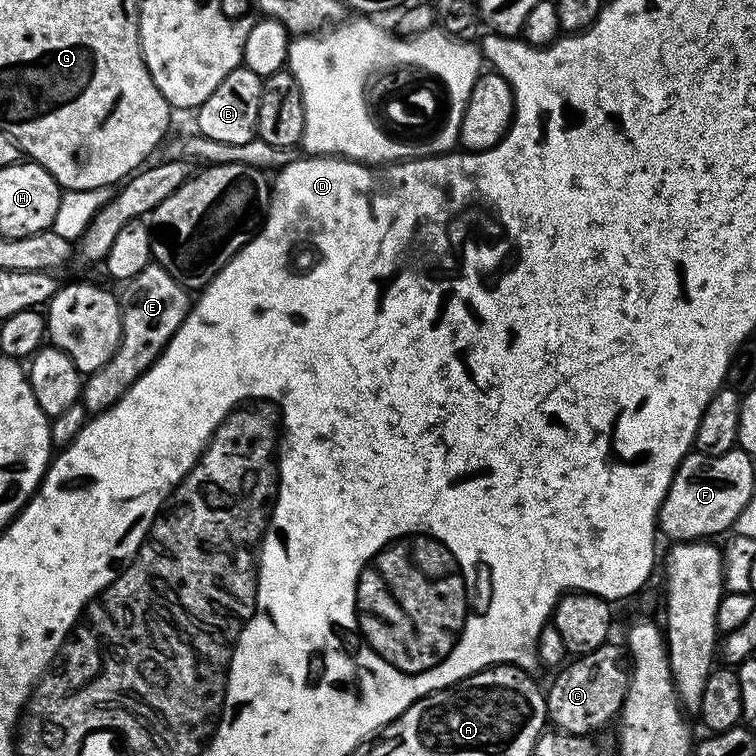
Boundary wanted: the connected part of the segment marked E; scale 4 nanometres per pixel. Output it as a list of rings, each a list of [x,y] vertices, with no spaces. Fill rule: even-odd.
[[[158,263],[145,266],[142,274],[134,274],[119,289],[120,325],[122,334],[114,354],[96,372],[87,373],[82,384],[82,403],[89,413],[105,412],[162,354],[162,350],[174,338],[182,322],[188,317],[190,307],[189,289],[182,287]]]

